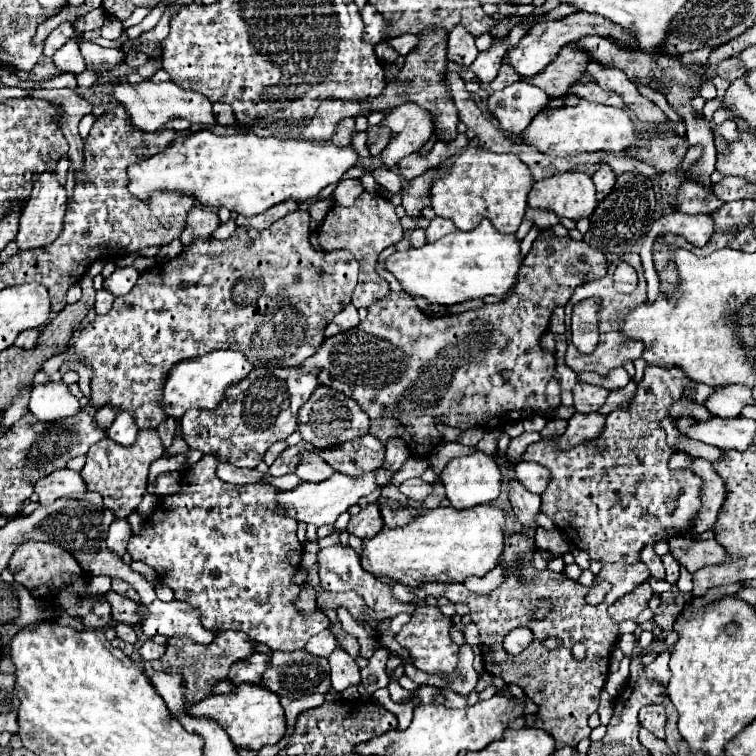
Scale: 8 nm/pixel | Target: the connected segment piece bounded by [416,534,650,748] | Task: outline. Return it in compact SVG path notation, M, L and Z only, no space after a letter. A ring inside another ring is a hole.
M512 534L512 536L506 536L506 554L502 556L502 566L506 570L506 578L504 582L488 592L488 594L476 594L476 592L470 592L466 590L464 584L422 584L422 586L416 586L416 590L424 590L426 594L430 596L446 596L448 600L452 602L466 602L466 606L470 608L470 616L474 620L474 624L478 626L480 630L480 638L482 638L482 658L484 658L484 668L494 674L494 676L500 676L506 684L518 684L524 694L534 702L538 704L538 714L536 714L536 722L534 722L534 728L540 728L544 732L548 732L554 740L556 740L556 748L562 748L566 744L574 746L588 738L590 736L590 726L588 726L588 716L592 712L596 712L598 708L598 696L600 696L600 690L604 688L604 682L606 682L606 676L608 676L608 664L610 664L610 654L612 654L612 648L616 646L618 642L618 624L608 616L608 604L616 602L622 594L628 594L630 590L634 590L634 586L638 586L640 582L646 582L650 572L646 570L646 564L642 562L636 562L636 564L604 564L598 578L606 580L612 584L612 590L606 594L604 602L598 604L598 606L590 606L586 604L586 594L590 588L582 586L580 582L576 580L570 580L566 574L556 574L552 570L536 570L532 566L532 550L534 550L534 538L528 538L524 534ZM538 598L550 598L556 602L556 618L544 618L544 620L534 620L530 622L532 618L532 612L534 612L534 606L536 606L536 600ZM520 626L530 626L532 632L534 632L534 640L530 642L530 646L526 650L522 650L520 654L512 656L504 650L502 646L502 640L504 636L514 630L514 628L520 628ZM546 636L558 636L562 640L562 646L556 648L556 650L546 650L544 646L540 646L540 642L546 638ZM574 642L584 642L586 644L586 660L584 662L576 662L574 656L572 656L572 644Z

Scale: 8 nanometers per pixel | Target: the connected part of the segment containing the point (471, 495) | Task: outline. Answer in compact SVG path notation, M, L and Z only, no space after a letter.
M474 452L470 456L452 458L446 464L446 468L442 470L440 480L446 488L446 498L450 500L450 506L458 508L458 510L464 510L464 508L474 508L478 504L488 504L488 502L496 500L498 494L500 494L502 474L498 470L498 464L496 464L494 456L488 456L484 452Z

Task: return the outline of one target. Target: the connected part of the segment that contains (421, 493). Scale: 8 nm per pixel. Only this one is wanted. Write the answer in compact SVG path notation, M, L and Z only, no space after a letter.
M410 478L400 484L400 492L414 502L424 502L424 498L432 494L432 490L434 490L434 486L424 482L422 478Z

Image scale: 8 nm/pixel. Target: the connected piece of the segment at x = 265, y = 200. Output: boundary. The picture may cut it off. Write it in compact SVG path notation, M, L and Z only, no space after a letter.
M200 130L184 142L172 142L162 152L130 166L128 190L142 200L154 190L180 190L196 196L204 206L226 206L242 216L256 216L286 200L314 200L322 188L340 182L346 170L356 166L358 158L352 142L336 146L332 140L282 140L246 132L216 136L210 130Z

